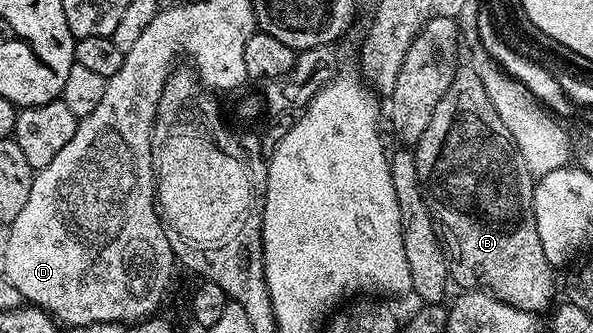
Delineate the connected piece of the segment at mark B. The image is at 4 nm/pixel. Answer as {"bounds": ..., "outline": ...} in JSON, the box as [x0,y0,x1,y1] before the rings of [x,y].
{"bounds":[414,66,556,312],"outline":[[[461,66],[457,70],[450,89],[446,89],[446,97],[438,101],[438,109],[434,109],[430,125],[426,125],[426,133],[422,133],[414,150],[418,181],[448,262],[451,282],[455,286],[457,283],[460,289],[489,291],[503,303],[518,309],[547,312],[553,306],[556,279],[538,237],[532,196],[534,176],[523,163],[515,141],[503,125],[502,117],[498,117],[486,89],[482,89],[480,73],[475,66]]]}

